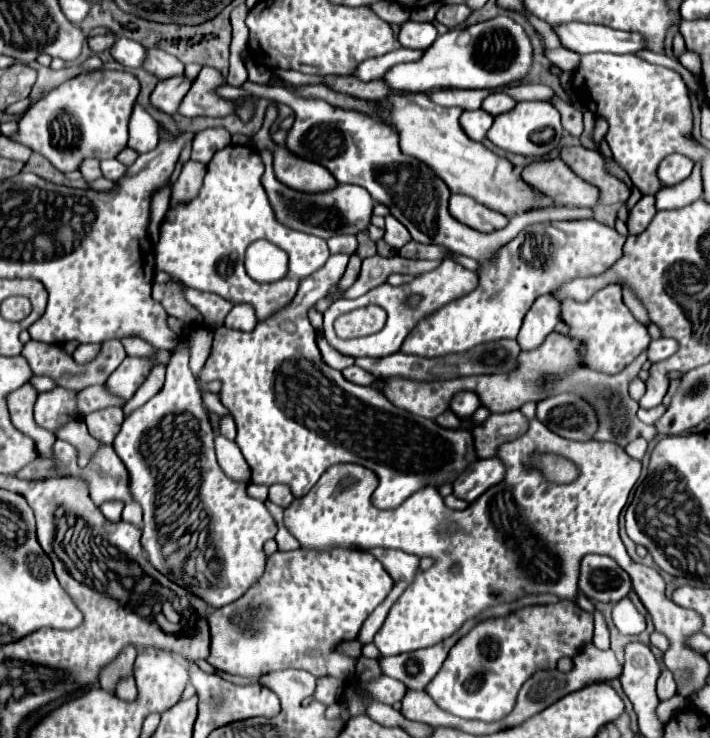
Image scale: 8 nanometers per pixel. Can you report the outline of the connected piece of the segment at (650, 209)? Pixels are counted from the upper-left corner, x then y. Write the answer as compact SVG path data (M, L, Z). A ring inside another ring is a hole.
M642 196L642 198L638 200L638 204L636 204L636 206L630 210L630 214L628 214L626 226L628 226L630 234L640 234L640 232L644 232L646 226L648 226L648 222L654 218L654 214L656 214L654 196Z

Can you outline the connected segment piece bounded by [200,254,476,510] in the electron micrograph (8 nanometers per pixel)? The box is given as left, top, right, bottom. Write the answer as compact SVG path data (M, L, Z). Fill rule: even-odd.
M332 254L324 270L300 280L298 294L294 302L288 304L288 310L280 310L280 314L258 322L252 332L240 332L226 326L216 328L212 354L200 374L200 380L222 380L220 400L236 420L236 444L252 470L252 482L266 486L276 482L288 484L292 494L300 498L312 490L328 466L338 462L356 462L376 472L380 480L372 496L372 504L380 510L390 510L426 486L440 488L444 484L452 484L470 464L476 462L474 438L466 428L442 428L436 420L402 410L372 386L352 384L338 370L324 364L316 346L316 330L308 320L308 310L324 298L332 282L342 278L348 260L350 254Z

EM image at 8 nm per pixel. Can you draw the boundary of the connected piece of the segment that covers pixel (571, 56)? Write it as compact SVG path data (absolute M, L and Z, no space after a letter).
M566 48L544 50L544 56L546 56L554 66L558 66L562 72L568 72L568 74L572 74L572 72L580 66L580 54L576 54L576 52L572 52L572 50L566 50Z

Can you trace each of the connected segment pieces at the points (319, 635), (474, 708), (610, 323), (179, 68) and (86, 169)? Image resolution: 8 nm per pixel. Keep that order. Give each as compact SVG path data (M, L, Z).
M292 550L292 552L274 552L268 558L266 572L244 594L244 598L216 608L208 614L210 620L210 656L208 662L224 670L228 674L260 678L272 670L284 668L302 668L312 672L314 676L334 676L340 680L348 680L354 676L352 658L344 658L336 654L336 642L355 640L360 632L362 622L370 616L370 612L384 602L384 598L394 588L392 576L386 568L370 554L360 550L332 550L328 554L316 554L312 550Z
M568 600L552 606L528 606L506 618L490 618L456 642L436 678L426 686L426 692L438 708L458 718L502 720L514 710L518 690L536 668L556 668L558 658L574 656L592 640L592 628L592 614Z
M608 284L598 290L590 300L576 302L576 300L562 300L560 302L560 318L568 326L568 336L582 342L586 348L584 366L604 372L604 374L618 374L622 372L648 344L650 334L644 324L640 324L632 312L622 302L622 290L618 284Z
M148 50L148 62L144 62L144 70L158 76L160 80L166 80L166 78L182 76L184 64L162 50Z
M96 160L84 162L84 166L80 166L80 172L82 172L82 176L84 176L86 182L94 182L94 180L98 180L102 176L100 162L96 162Z

